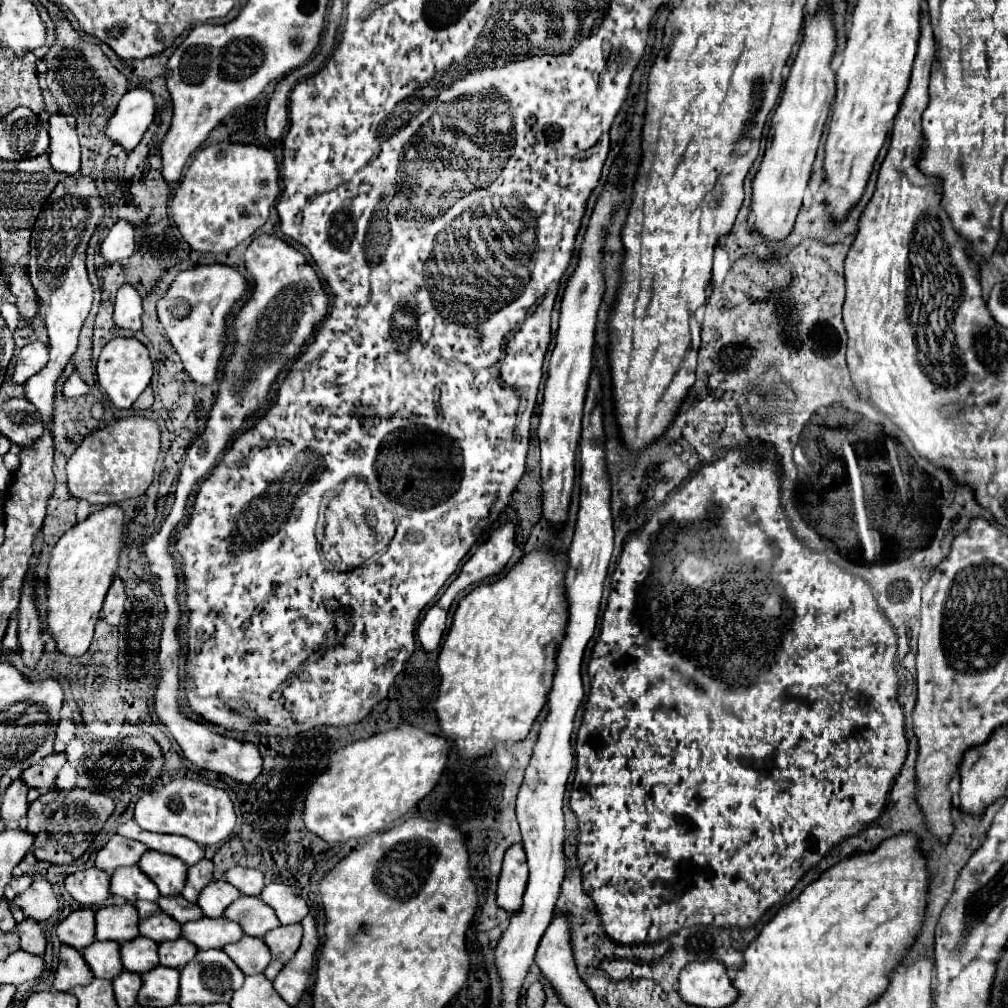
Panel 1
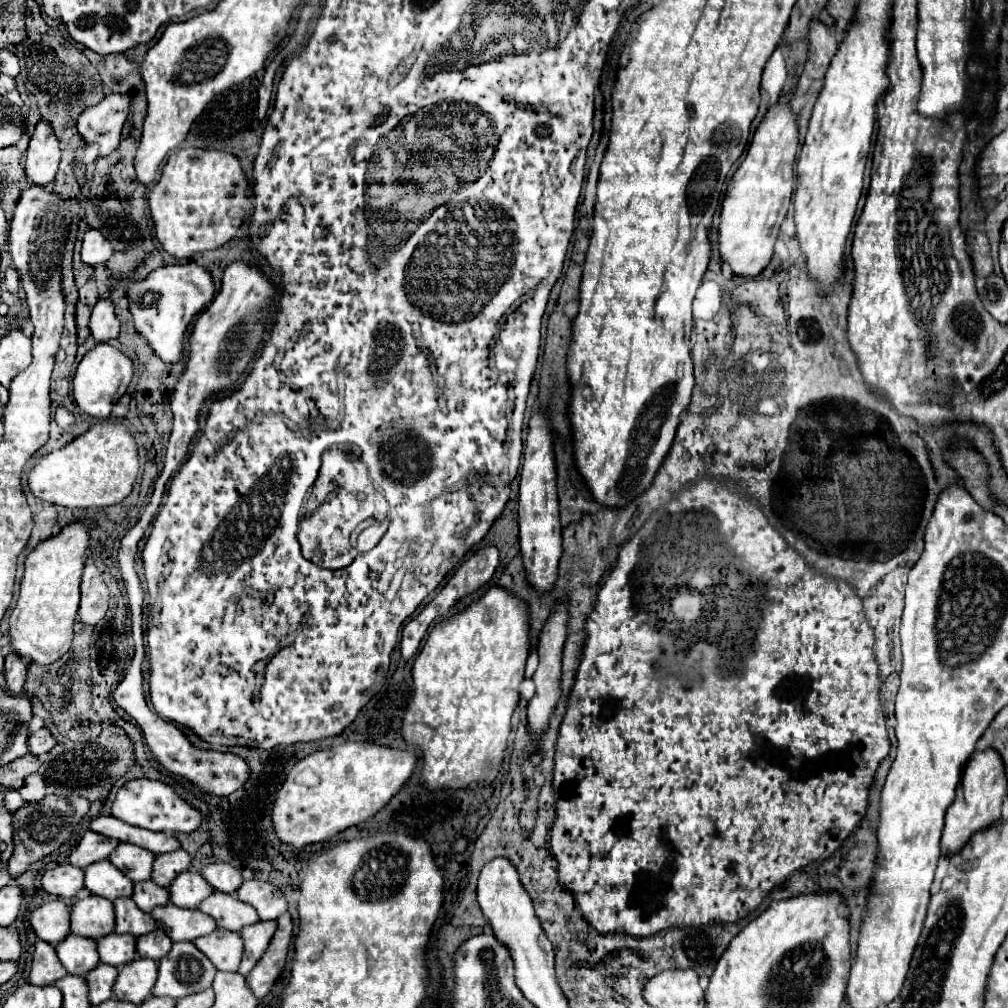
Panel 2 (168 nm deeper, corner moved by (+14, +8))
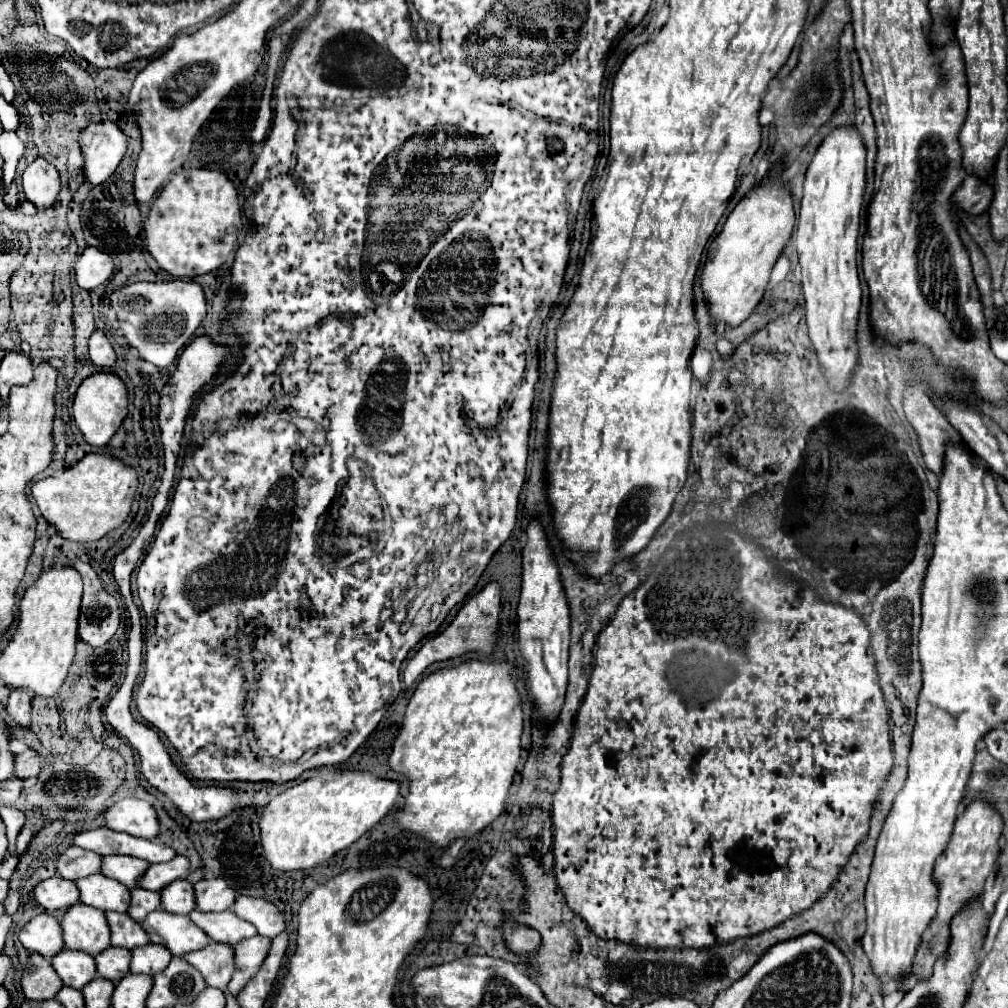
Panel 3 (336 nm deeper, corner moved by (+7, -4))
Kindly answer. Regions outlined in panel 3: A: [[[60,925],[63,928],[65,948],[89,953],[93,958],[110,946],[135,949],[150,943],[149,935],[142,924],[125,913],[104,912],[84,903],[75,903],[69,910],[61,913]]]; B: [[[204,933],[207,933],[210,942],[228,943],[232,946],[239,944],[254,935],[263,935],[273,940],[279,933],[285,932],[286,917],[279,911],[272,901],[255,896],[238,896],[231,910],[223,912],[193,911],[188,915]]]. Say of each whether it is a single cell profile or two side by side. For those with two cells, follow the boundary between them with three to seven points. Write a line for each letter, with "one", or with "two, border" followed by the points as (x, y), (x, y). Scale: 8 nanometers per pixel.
A: two, border (106, 912), (105, 918), (110, 929), (111, 945)
B: two, border (231, 910), (244, 920), (248, 920), (258, 933)

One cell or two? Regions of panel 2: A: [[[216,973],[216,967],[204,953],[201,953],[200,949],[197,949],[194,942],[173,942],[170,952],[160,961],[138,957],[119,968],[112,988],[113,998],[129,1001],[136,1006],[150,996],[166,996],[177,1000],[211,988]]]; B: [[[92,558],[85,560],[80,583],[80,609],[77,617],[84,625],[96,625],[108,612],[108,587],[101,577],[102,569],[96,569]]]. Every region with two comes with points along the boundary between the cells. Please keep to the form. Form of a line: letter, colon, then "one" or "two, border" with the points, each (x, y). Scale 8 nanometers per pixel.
A: two, border (157, 962), (157, 976), (155, 983), (151, 987), (152, 995)
B: one

